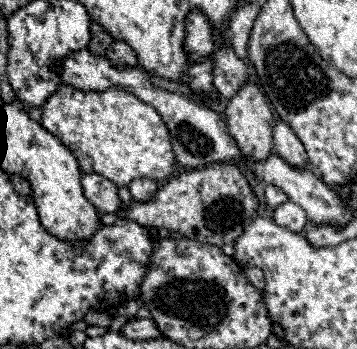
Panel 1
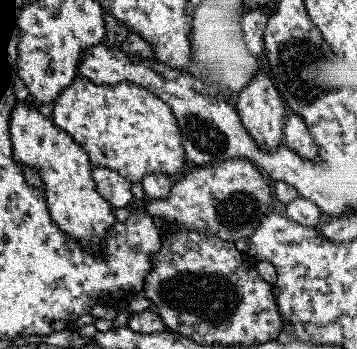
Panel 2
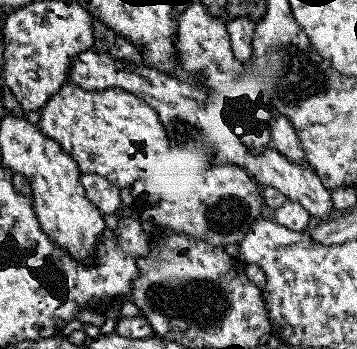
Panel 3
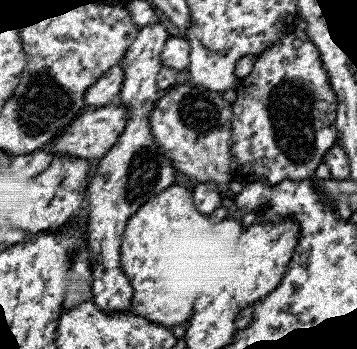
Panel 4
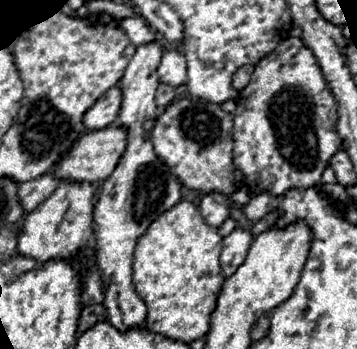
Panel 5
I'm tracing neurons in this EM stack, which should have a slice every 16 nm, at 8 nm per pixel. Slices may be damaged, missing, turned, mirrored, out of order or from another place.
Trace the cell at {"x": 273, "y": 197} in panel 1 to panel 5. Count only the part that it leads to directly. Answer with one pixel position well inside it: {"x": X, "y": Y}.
{"x": 165, "y": 92}

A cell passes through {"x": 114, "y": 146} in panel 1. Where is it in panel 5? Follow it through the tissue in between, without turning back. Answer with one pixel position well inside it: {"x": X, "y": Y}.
{"x": 176, "y": 269}

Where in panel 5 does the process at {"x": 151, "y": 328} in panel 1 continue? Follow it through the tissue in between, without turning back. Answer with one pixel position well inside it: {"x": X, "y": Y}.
{"x": 345, "y": 172}

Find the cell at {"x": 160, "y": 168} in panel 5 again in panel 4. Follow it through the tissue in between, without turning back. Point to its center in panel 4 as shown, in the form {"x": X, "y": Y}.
{"x": 137, "y": 168}

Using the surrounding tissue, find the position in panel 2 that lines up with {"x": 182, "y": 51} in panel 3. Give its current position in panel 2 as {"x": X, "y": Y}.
{"x": 195, "y": 46}

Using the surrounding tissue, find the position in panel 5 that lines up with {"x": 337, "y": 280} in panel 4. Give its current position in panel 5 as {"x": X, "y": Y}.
{"x": 350, "y": 283}

